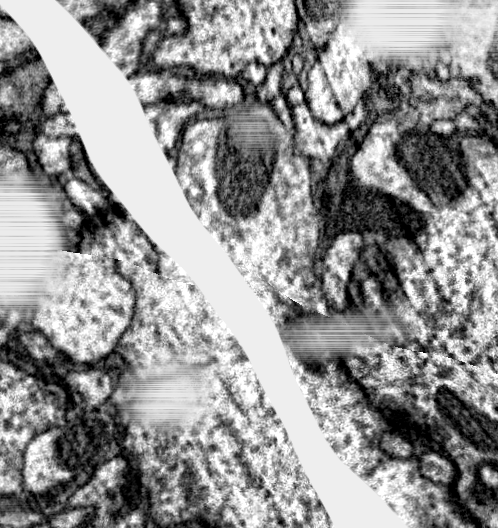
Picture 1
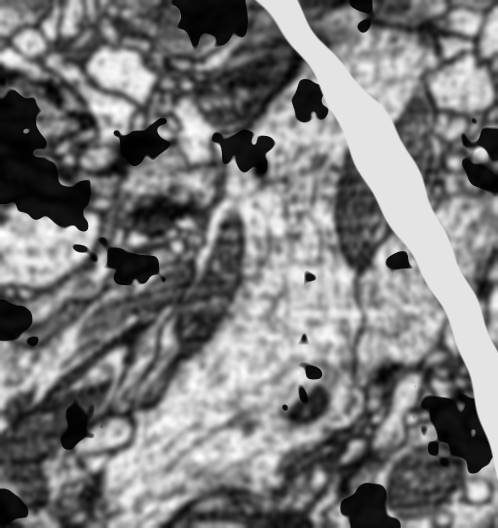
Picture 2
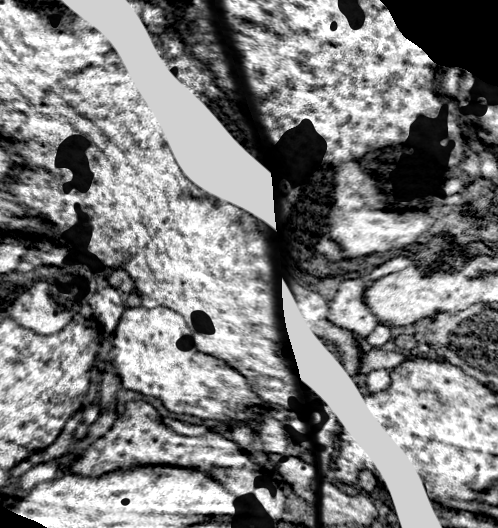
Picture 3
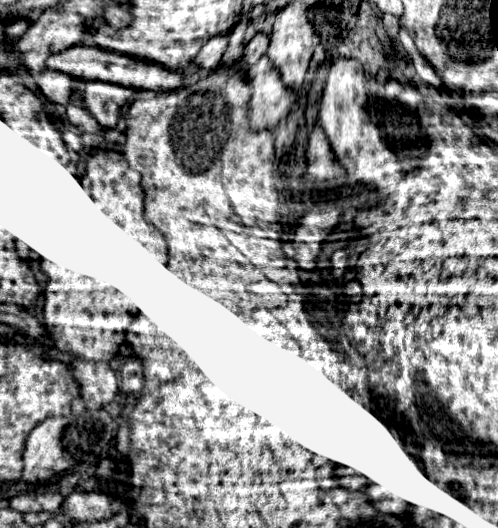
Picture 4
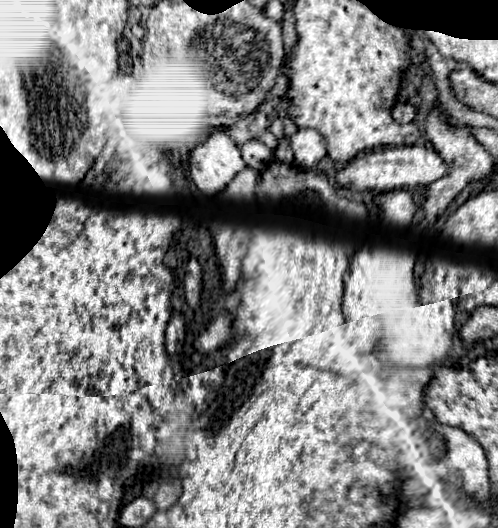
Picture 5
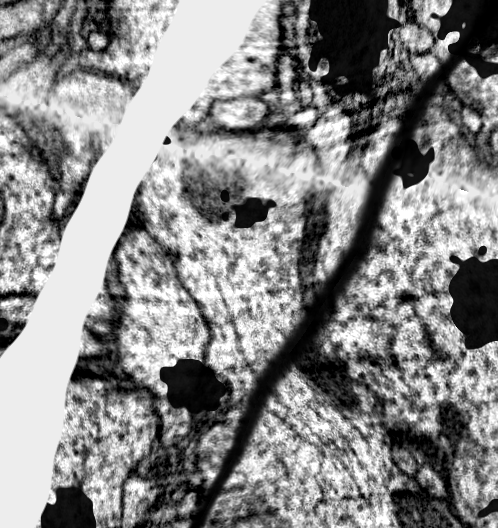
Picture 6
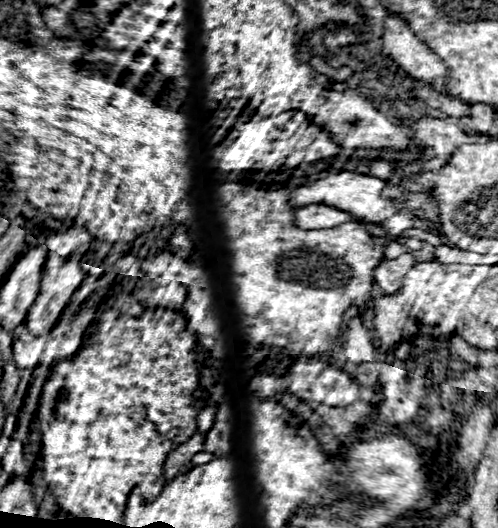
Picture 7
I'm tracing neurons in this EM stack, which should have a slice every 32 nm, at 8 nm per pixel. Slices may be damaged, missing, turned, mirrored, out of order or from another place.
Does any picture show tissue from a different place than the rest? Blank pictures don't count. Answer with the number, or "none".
2

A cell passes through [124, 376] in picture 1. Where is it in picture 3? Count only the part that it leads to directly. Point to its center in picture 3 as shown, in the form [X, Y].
[124, 282]

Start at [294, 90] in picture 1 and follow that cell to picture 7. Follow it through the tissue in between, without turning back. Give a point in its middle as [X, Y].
[398, 223]

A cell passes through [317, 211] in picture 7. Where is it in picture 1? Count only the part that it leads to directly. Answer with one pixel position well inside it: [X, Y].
[309, 139]

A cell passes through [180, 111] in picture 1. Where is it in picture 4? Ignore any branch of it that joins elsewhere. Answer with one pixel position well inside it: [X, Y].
[102, 98]

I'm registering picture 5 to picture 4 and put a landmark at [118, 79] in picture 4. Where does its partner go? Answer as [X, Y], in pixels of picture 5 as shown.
[386, 181]

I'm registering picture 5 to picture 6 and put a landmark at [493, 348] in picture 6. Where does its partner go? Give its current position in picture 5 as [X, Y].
[44, 376]

